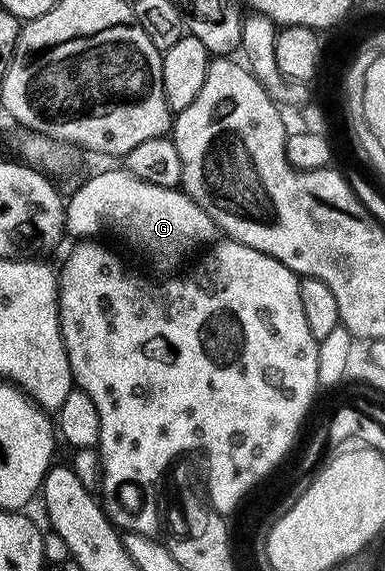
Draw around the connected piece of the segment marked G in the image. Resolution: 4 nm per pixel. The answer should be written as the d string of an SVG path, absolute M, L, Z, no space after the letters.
M125 169L119 171L99 171L91 175L66 200L66 234L75 237L99 237L102 231L112 231L123 239L128 239L135 247L140 247L159 267L178 268L183 258L194 247L202 248L216 238L217 228L209 217L209 213L201 205L197 205L179 187L162 187L149 185L149 181L141 181L141 177L133 177Z

